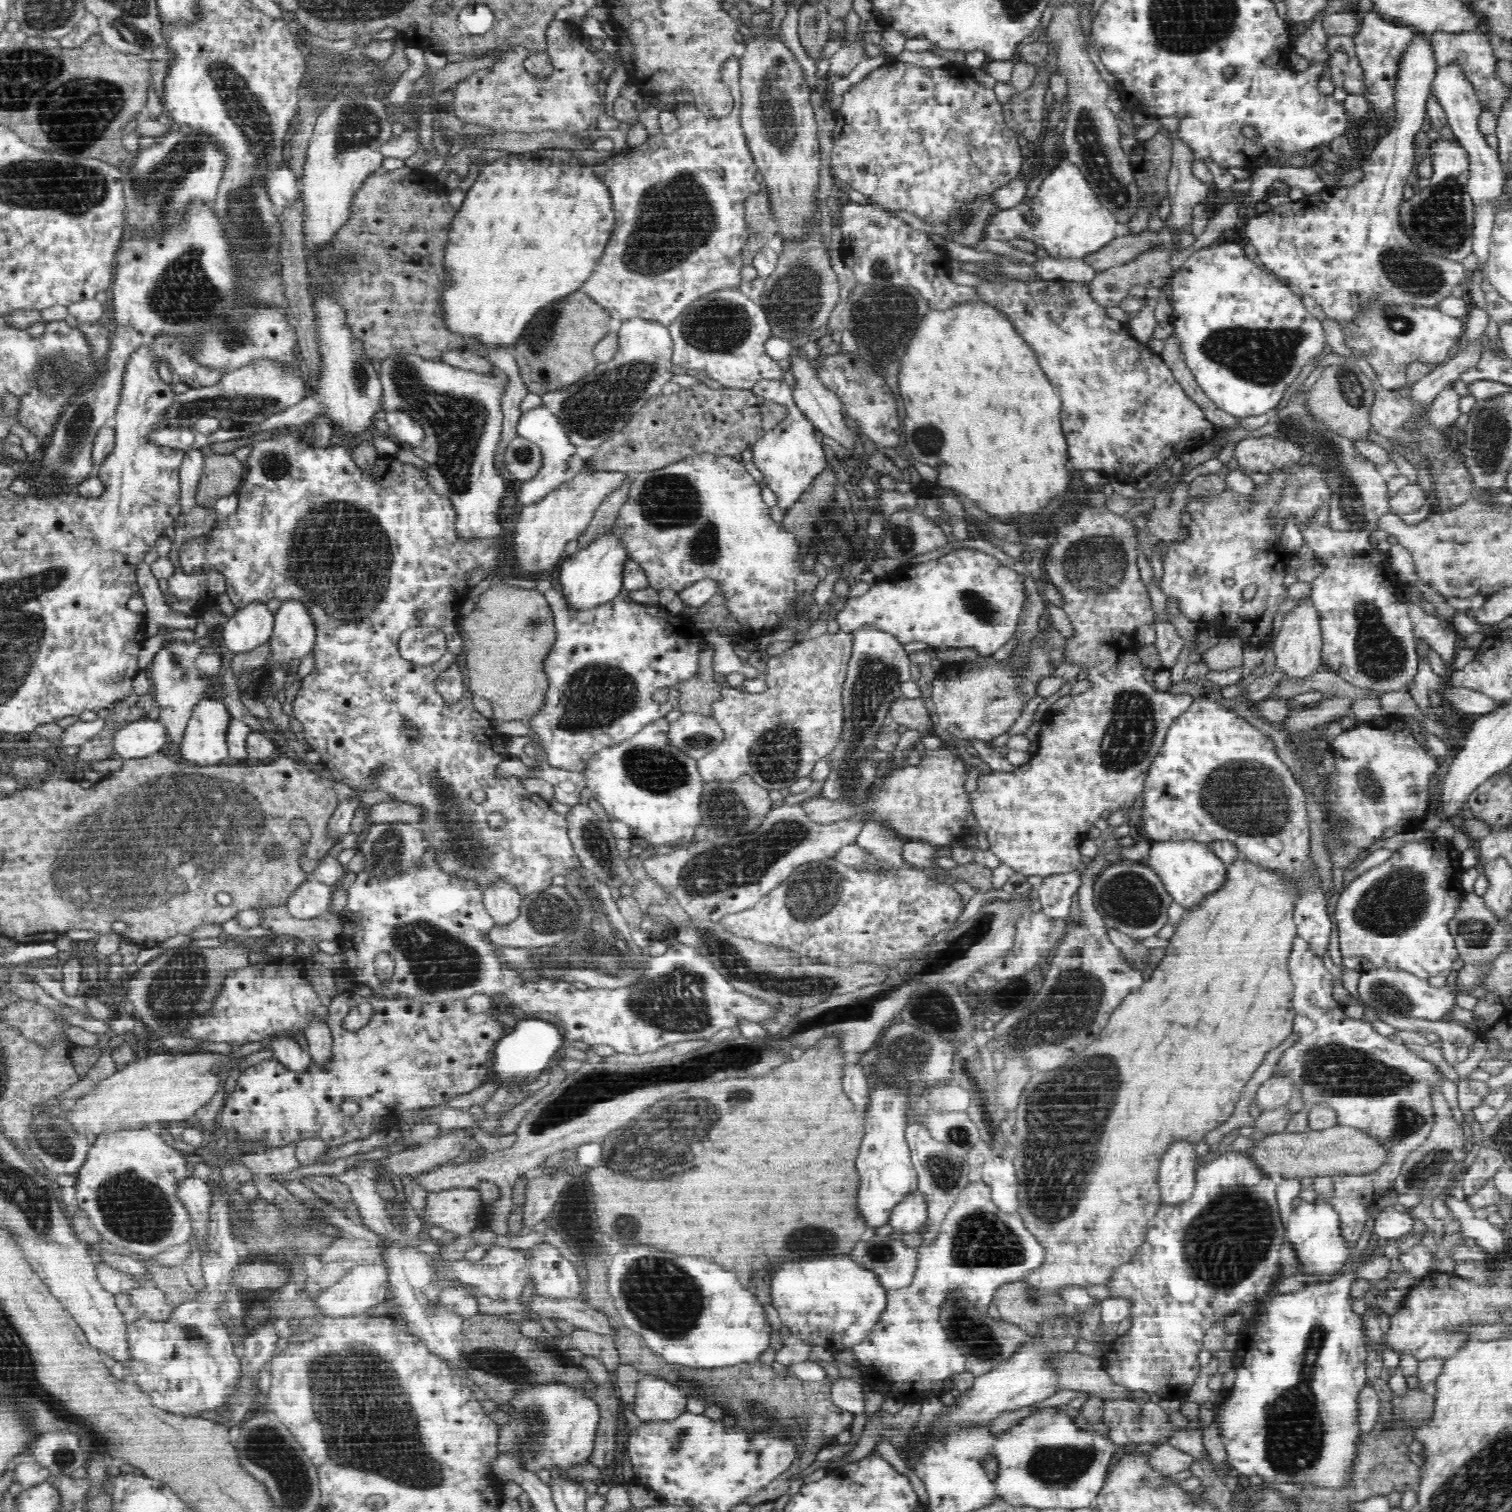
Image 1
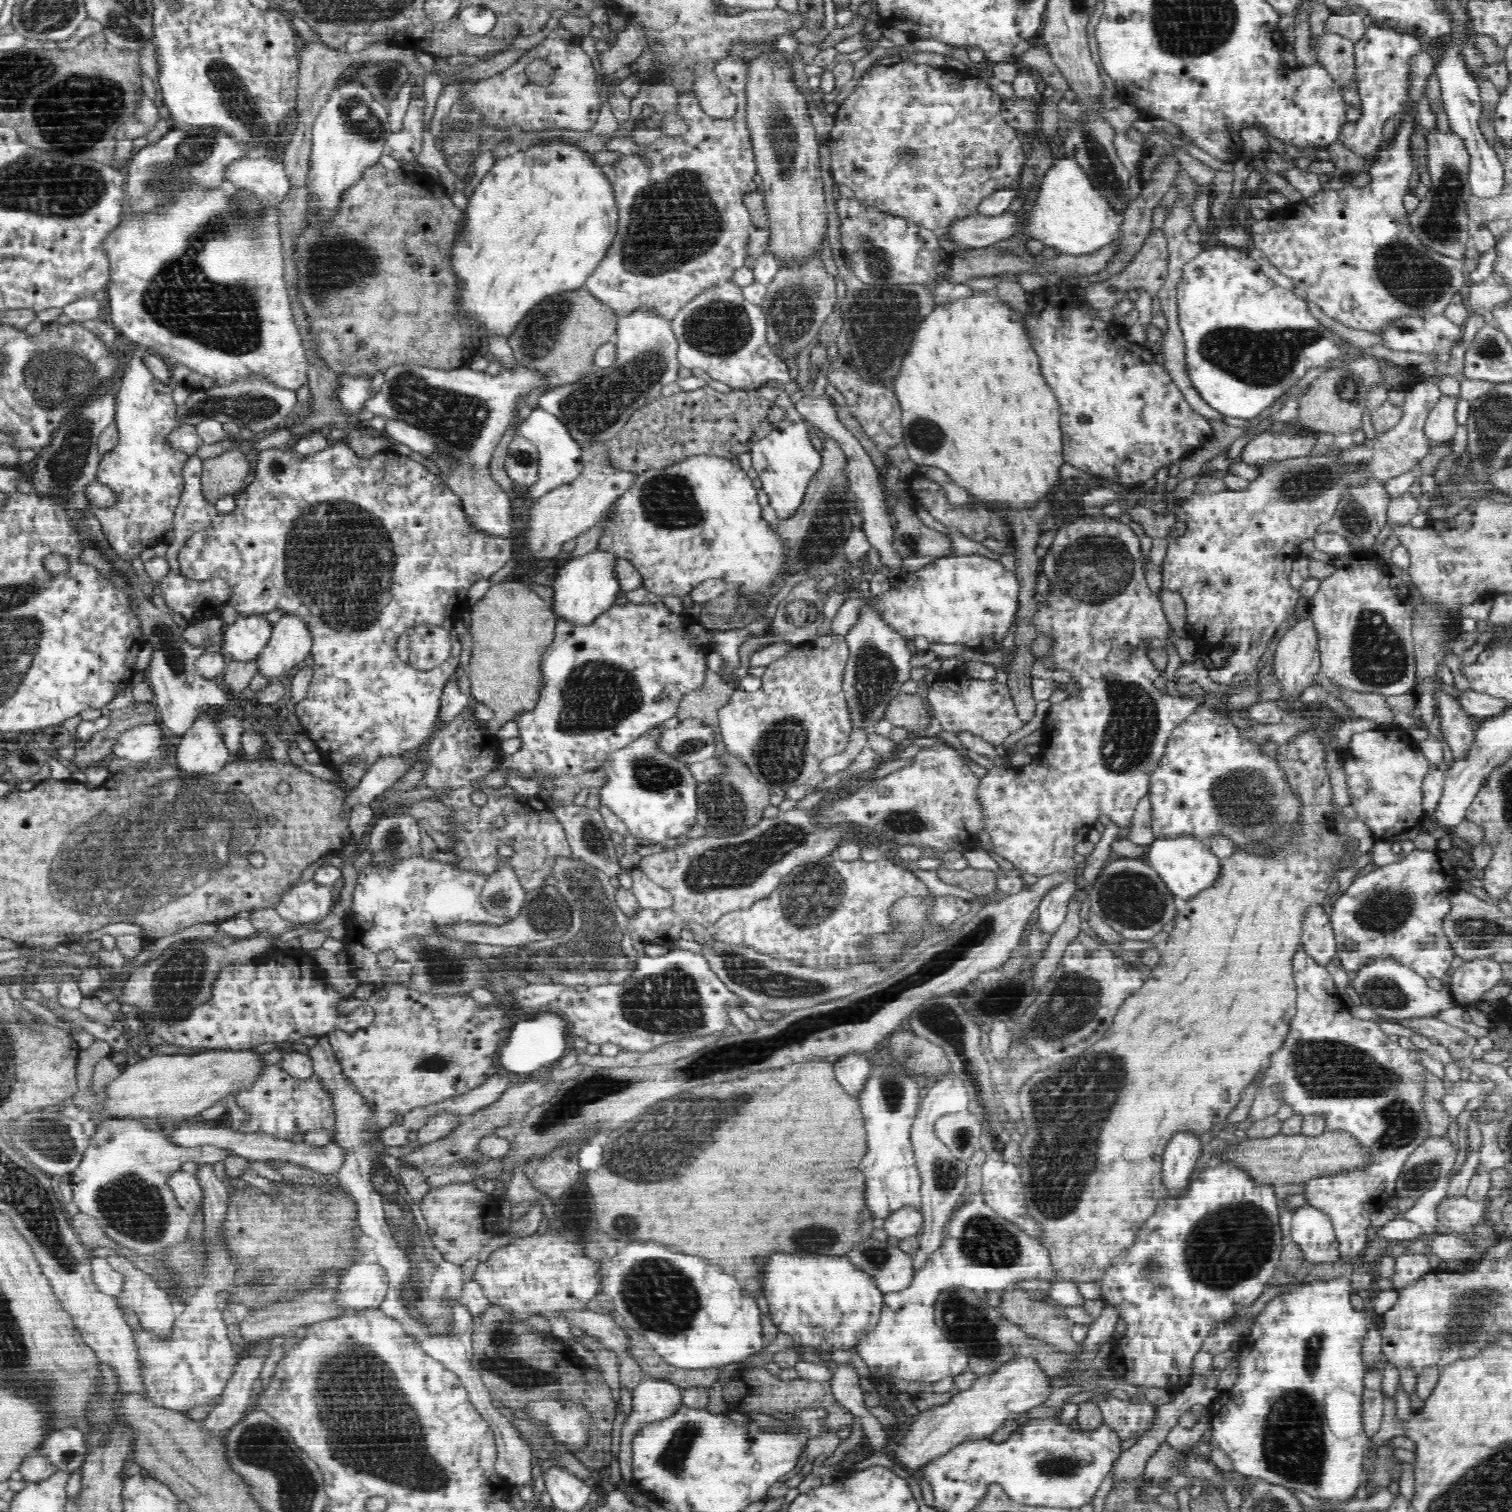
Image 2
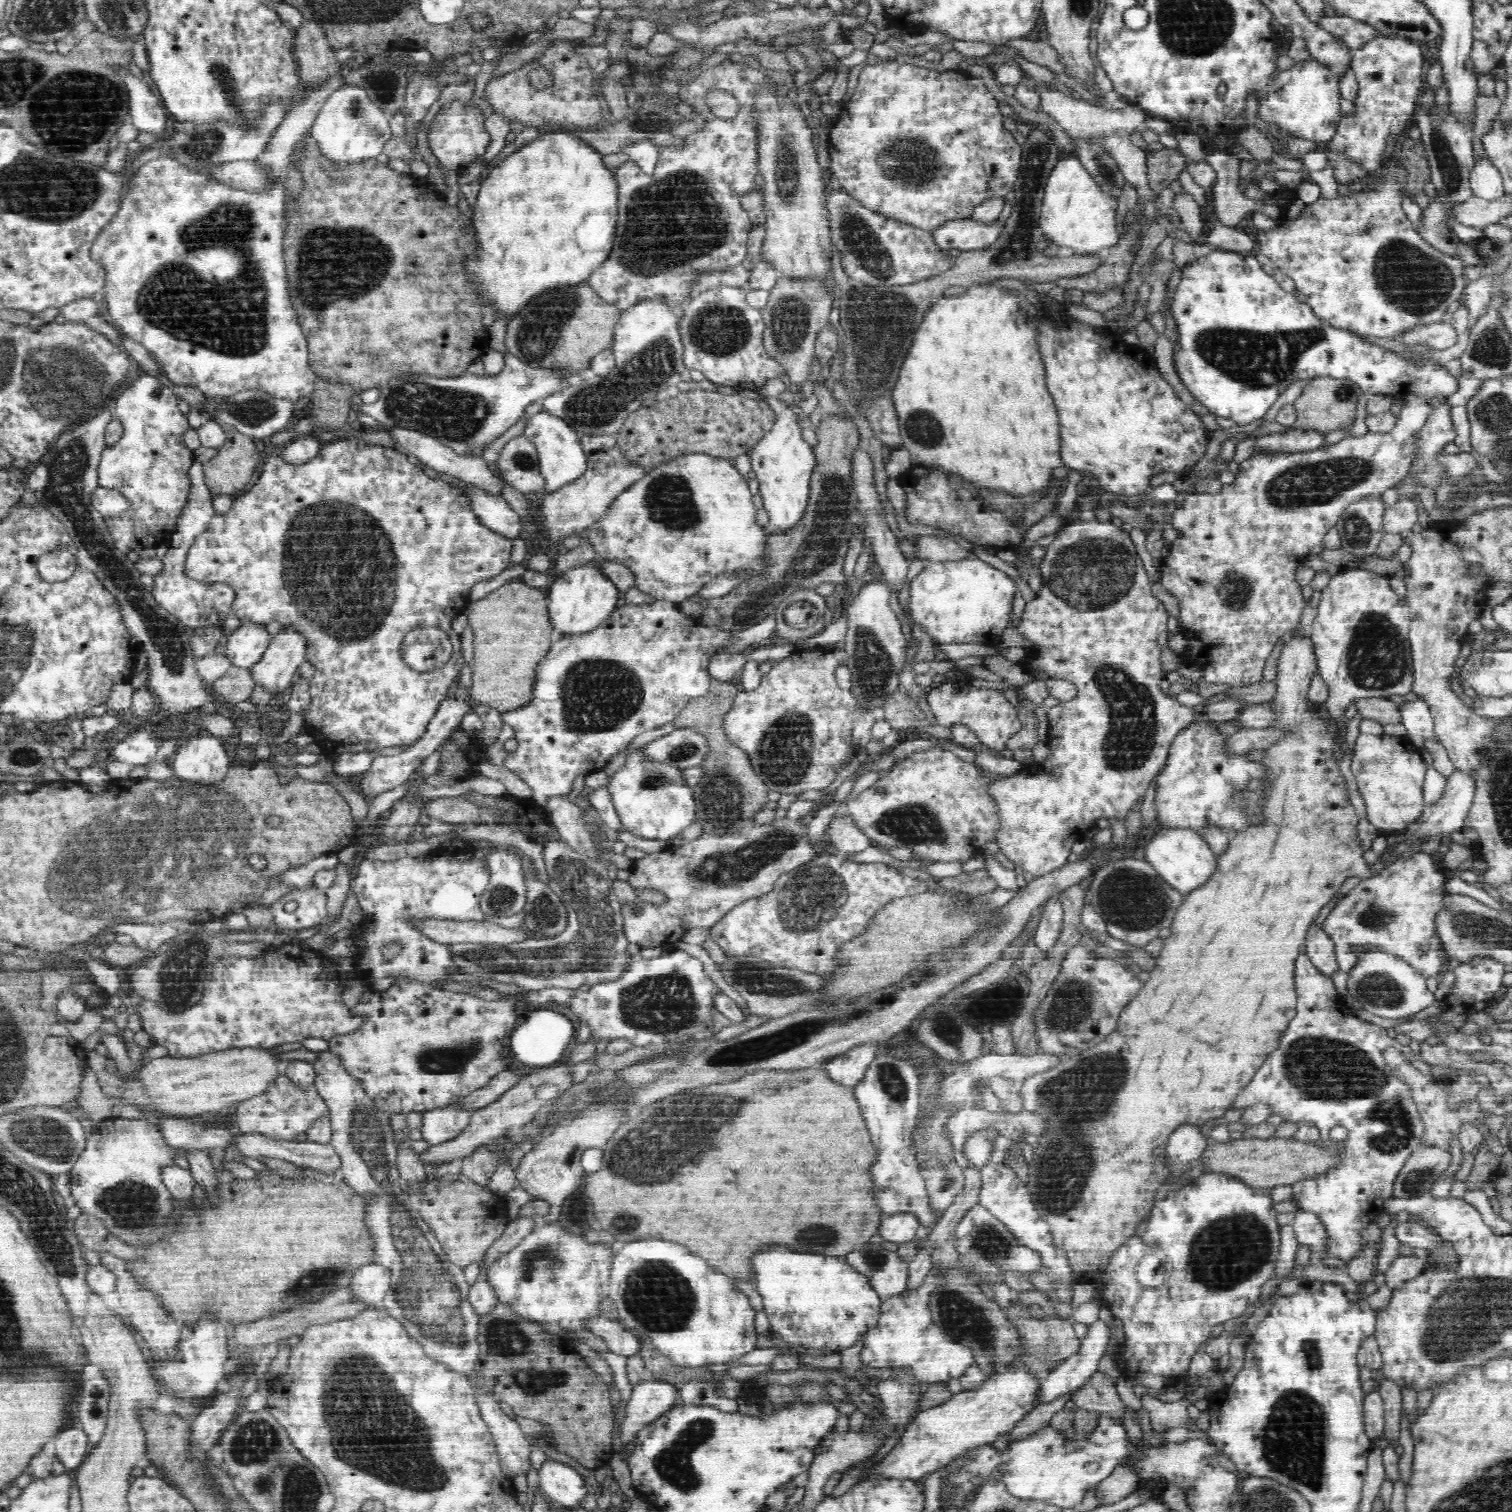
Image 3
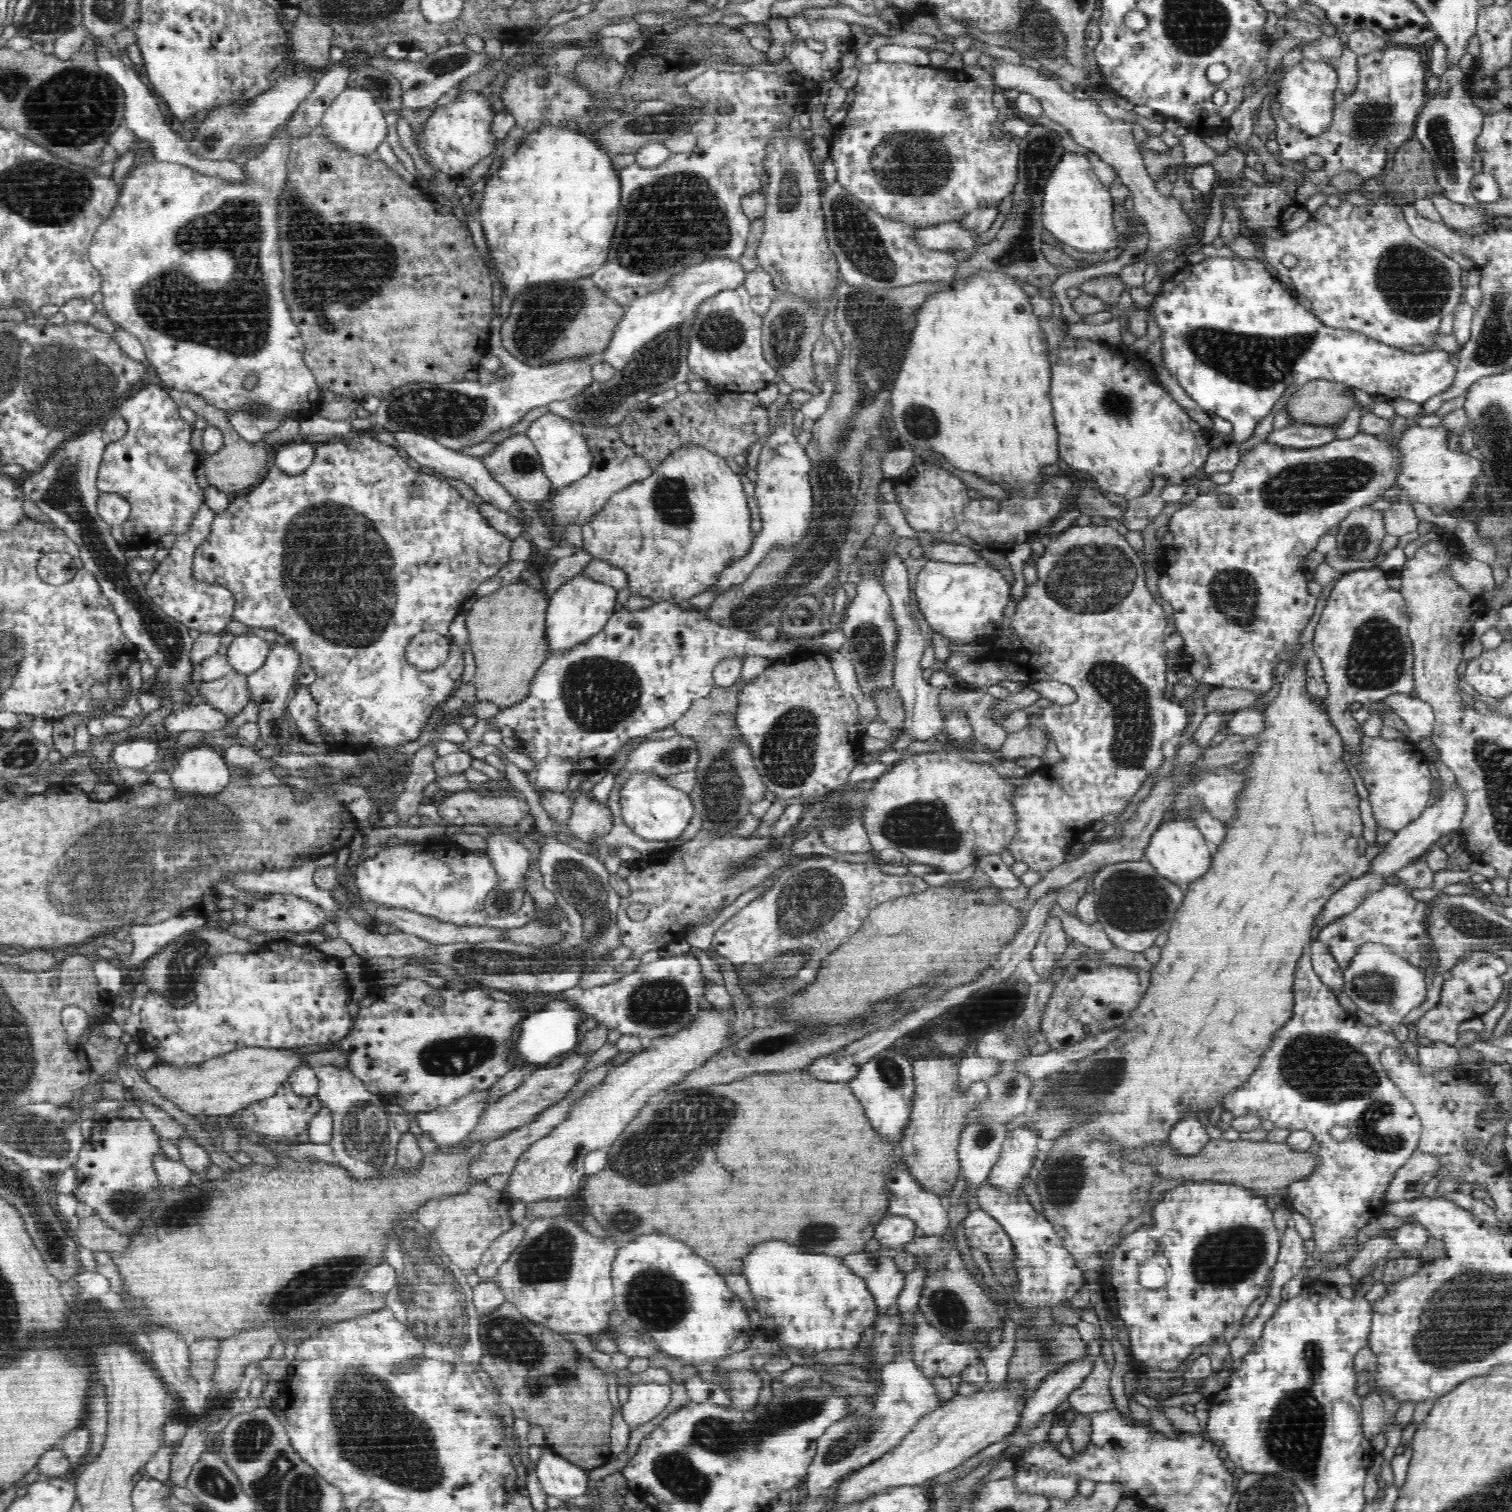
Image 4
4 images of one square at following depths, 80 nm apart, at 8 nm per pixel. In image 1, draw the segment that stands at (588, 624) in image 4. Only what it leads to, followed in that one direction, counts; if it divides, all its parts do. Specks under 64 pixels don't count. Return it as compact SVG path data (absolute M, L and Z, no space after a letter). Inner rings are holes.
M609 529L585 548L578 549L563 562L559 570L561 592L567 598L568 605L572 606L572 609L585 612L613 600L622 590L623 566L628 558L626 548L623 548L622 534L615 529Z

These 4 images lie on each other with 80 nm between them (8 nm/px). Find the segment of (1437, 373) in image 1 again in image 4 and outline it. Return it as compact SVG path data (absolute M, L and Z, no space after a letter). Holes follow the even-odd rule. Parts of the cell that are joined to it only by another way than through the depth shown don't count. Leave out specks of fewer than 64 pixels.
M1356 433L1351 438L1336 439L1328 444L1319 447L1307 448L1304 450L1293 450L1286 447L1273 446L1272 443L1261 442L1256 444L1246 454L1241 455L1240 463L1232 470L1231 481L1227 484L1218 485L1213 491L1207 494L1199 494L1198 500L1192 500L1178 512L1174 512L1168 522L1169 531L1173 534L1173 545L1165 548L1164 553L1157 563L1156 567L1159 571L1159 579L1157 582L1157 592L1159 596L1170 603L1173 610L1175 630L1180 632L1184 644L1181 652L1181 662L1183 668L1187 669L1194 678L1201 682L1211 685L1212 687L1224 687L1231 689L1243 688L1250 692L1258 694L1266 694L1274 683L1276 677L1274 672L1278 668L1278 664L1282 662L1280 654L1282 652L1294 652L1300 647L1305 638L1308 622L1312 618L1318 604L1318 598L1308 592L1308 580L1306 572L1308 570L1305 558L1309 552L1316 548L1318 541L1328 530L1340 524L1354 508L1371 504L1378 497L1382 496L1385 490L1388 490L1395 484L1396 477L1403 471L1403 453L1398 447L1400 439L1389 438L1392 443L1379 441L1376 435L1366 433ZM1220 494L1228 494L1234 498L1234 505L1231 507L1222 507L1218 501Z

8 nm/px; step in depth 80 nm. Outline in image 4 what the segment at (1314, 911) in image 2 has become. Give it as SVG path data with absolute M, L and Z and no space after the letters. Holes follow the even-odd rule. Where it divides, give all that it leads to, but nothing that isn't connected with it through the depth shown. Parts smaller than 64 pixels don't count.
M1317 940L1309 948L1308 953L1311 956L1313 968L1320 976L1320 979L1328 987L1334 988L1335 992L1342 992L1344 982L1343 971L1335 961L1335 958L1332 957L1331 946L1324 945L1324 942Z

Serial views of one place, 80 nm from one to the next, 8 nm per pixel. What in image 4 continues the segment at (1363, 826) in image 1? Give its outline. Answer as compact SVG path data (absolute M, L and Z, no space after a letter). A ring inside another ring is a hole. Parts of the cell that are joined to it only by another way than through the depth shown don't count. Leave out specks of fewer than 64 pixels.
M1362 736L1360 740L1360 757L1357 758L1356 769L1368 788L1369 797L1378 827L1392 830L1396 833L1408 827L1417 820L1429 806L1430 790L1432 790L1432 776L1426 765L1428 758L1423 755L1421 746L1406 738L1386 740L1384 737Z

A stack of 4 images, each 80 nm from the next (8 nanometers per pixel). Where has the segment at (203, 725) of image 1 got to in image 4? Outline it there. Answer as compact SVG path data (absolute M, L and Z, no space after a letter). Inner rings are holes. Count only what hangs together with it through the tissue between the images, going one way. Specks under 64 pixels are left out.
M200 744L177 755L171 783L178 791L211 795L221 792L229 783L231 772L214 746Z

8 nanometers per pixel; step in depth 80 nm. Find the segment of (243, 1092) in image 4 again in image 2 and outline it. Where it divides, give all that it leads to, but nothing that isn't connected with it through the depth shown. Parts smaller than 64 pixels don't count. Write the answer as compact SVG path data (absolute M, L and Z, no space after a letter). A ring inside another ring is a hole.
M212 1049L211 1051L200 1051L191 1055L184 1054L162 1054L155 1052L147 1058L142 1058L134 1066L130 1066L122 1076L108 1082L106 1090L106 1112L112 1112L112 1118L192 1118L200 1114L202 1110L218 1104L228 1096L236 1097L242 1086L252 1086L252 1081L258 1080L259 1070L264 1066L264 1061L258 1054L251 1050Z

